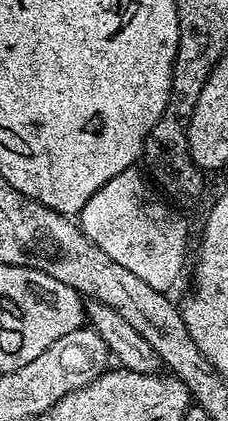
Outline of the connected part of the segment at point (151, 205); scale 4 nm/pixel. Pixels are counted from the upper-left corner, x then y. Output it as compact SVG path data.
M131 167L110 178L110 182L96 191L90 202L86 202L86 206L78 214L78 223L92 241L106 250L106 254L110 254L114 262L118 262L118 266L126 266L126 270L131 270L137 278L142 278L142 282L150 282L154 290L167 293L168 287L179 278L180 271L184 268L184 255L188 252L188 224L175 212L177 209L171 203L163 199L160 201L152 193L153 185L146 179L145 173L136 171L135 167Z

